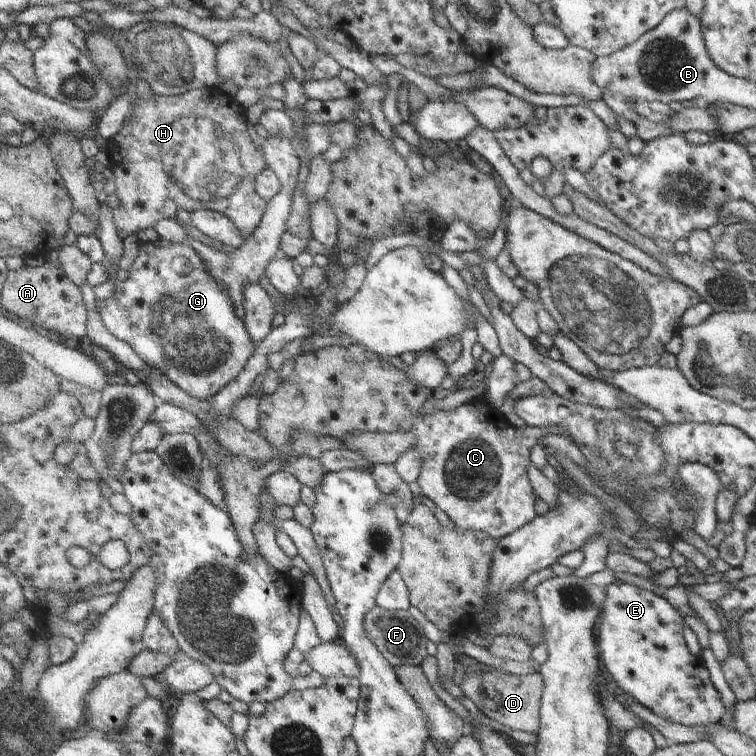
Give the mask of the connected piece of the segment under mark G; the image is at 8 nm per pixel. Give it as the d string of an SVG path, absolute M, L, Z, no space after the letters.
M159 237L153 242L139 243L138 255L128 270L128 279L123 283L116 284L116 289L117 292L115 292L115 295L97 302L97 308L99 308L99 314L101 314L103 324L105 324L113 336L116 336L121 341L127 342L148 365L159 368L169 380L172 380L185 392L192 394L193 398L209 401L216 394L219 394L221 390L225 389L227 385L237 380L237 377L246 368L246 364L250 361L250 358L254 356L257 343L251 340L251 335L247 332L247 327L243 324L242 319L237 318L237 314L235 314L235 302L229 298L227 290L219 286L218 282L215 282L215 278L211 276L210 270L207 268L207 263L201 258L201 254L187 242L173 243Z

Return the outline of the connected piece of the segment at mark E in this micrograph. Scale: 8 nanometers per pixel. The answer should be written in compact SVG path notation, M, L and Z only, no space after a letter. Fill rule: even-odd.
M613 581L606 587L606 602L603 618L599 619L599 654L602 656L605 672L612 678L619 690L634 702L656 716L683 726L709 725L719 722L724 709L719 693L711 680L701 657L693 656L683 639L682 615L669 606L669 602L655 593L629 583Z

